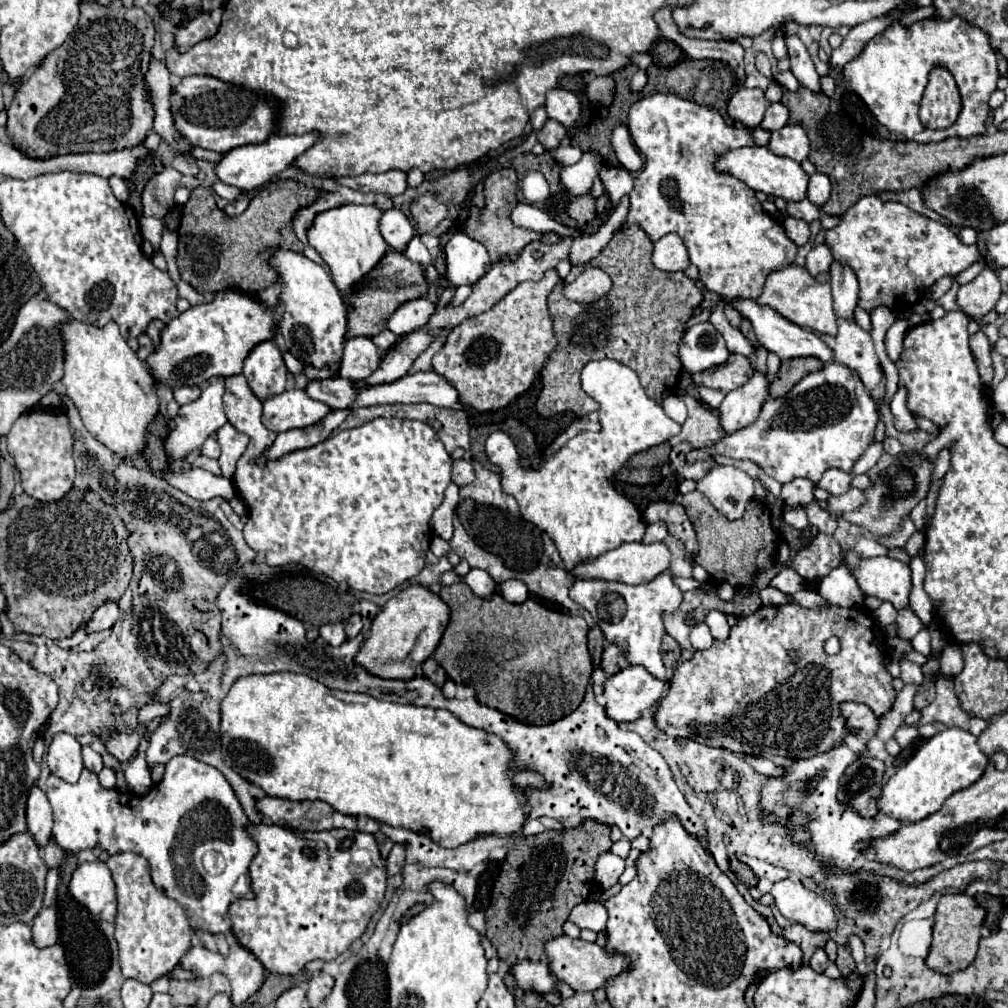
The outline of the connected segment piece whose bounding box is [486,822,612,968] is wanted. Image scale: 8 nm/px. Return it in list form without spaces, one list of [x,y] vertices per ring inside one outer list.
[[[586,822],[580,828],[564,830],[564,832],[542,832],[530,838],[524,838],[516,848],[508,854],[508,858],[502,864],[502,872],[494,882],[492,900],[486,910],[486,938],[496,946],[498,958],[512,968],[516,962],[532,960],[532,962],[550,962],[544,942],[558,938],[562,932],[562,924],[568,920],[572,908],[576,904],[586,902],[590,894],[590,882],[596,882],[596,870],[594,864],[600,858],[600,854],[610,852],[612,840],[610,840],[610,826],[598,824],[598,822]]]

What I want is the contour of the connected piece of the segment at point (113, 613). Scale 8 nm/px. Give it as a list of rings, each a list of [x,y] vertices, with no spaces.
[[[104,602],[104,606],[100,606],[92,620],[88,620],[84,624],[86,632],[98,632],[98,630],[106,630],[106,628],[112,628],[116,618],[120,616],[120,608],[118,608],[118,602]]]

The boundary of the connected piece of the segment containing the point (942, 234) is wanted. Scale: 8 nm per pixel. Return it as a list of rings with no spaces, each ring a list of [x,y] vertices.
[[[864,196],[860,198],[848,212],[842,216],[842,222],[826,232],[826,246],[832,252],[834,260],[850,266],[860,284],[860,306],[870,312],[874,306],[888,306],[890,310],[906,310],[914,306],[914,302],[920,300],[920,294],[924,294],[936,280],[942,276],[956,276],[974,262],[982,260],[982,252],[978,250],[978,244],[966,246],[958,240],[954,232],[950,232],[948,226],[934,222],[922,214],[912,212],[908,206],[898,202],[882,202],[878,196]]]

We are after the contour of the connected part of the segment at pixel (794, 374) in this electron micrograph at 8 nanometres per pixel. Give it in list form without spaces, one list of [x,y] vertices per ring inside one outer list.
[[[790,358],[782,362],[782,368],[776,376],[776,380],[770,386],[770,396],[778,398],[784,396],[788,390],[792,390],[794,384],[798,384],[806,374],[820,370],[824,364],[818,358]]]

